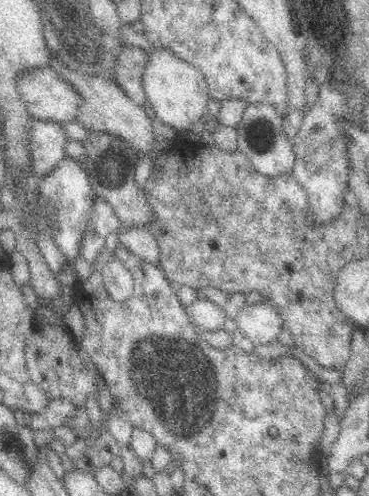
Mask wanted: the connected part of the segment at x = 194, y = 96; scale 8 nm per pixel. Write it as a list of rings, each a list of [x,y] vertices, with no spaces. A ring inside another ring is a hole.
[[[165,47],[146,51],[147,65],[143,65],[142,86],[146,97],[146,107],[154,120],[175,129],[187,129],[193,121],[203,121],[208,117],[208,89],[202,73],[186,63],[177,53]]]

